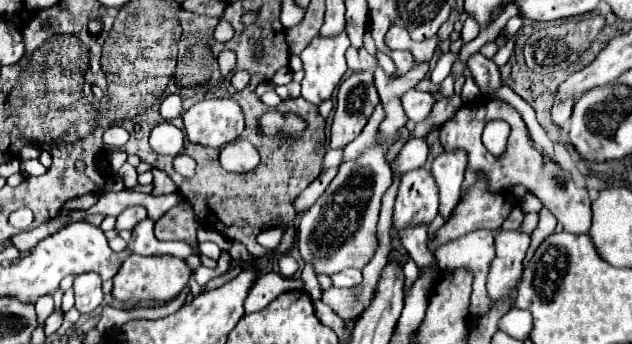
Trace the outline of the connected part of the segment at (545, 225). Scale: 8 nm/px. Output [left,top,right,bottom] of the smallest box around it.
[523,208,557,266]

